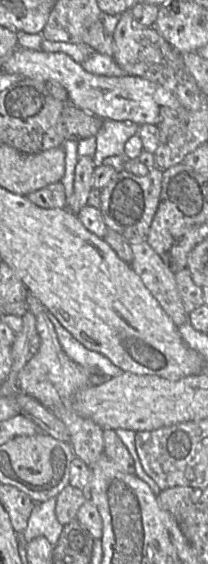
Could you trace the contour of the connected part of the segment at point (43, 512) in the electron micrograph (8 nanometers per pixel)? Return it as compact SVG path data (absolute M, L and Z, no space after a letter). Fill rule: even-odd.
M56 498L35 503L26 529L22 532L26 543L38 536L44 536L54 547L64 526L55 515Z

